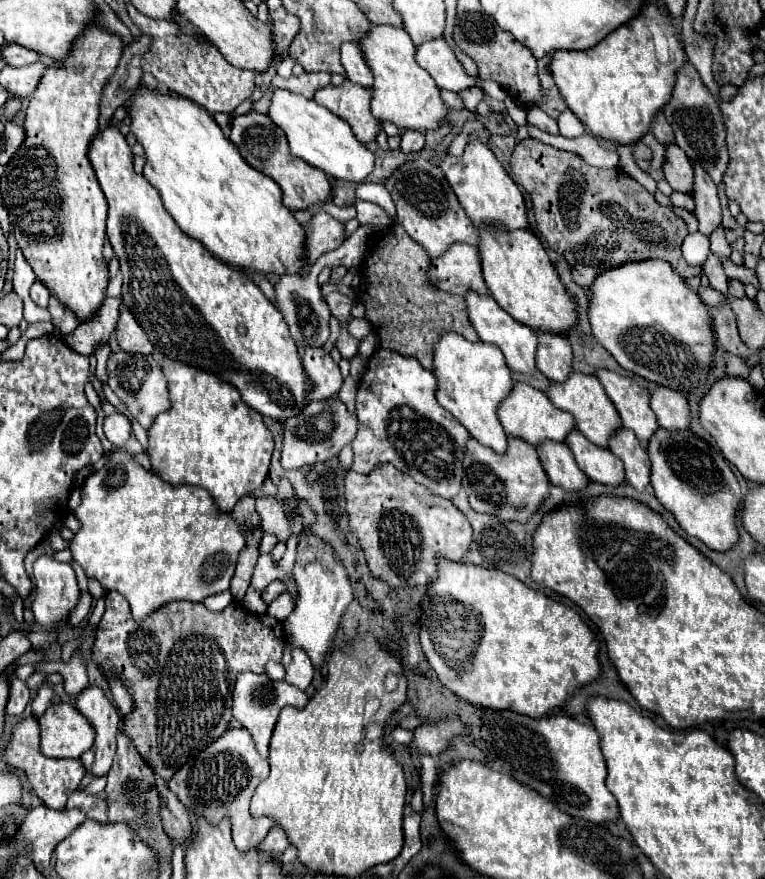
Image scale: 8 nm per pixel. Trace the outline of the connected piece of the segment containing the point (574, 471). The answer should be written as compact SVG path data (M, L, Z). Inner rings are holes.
M548 441L548 445L540 445L540 449L536 451L552 485L562 487L566 491L586 489L590 479L584 471L580 471L572 451L566 445L556 445L554 441Z

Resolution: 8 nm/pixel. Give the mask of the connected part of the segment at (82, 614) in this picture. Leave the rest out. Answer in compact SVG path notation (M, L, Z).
M81 591L80 601L67 621L68 626L76 627L87 617L91 610L92 600L89 592Z

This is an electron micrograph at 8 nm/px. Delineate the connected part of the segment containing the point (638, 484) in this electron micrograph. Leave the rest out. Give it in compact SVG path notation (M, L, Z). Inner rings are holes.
M620 429L610 441L610 451L622 459L626 467L626 481L636 491L644 491L650 485L650 459L646 445L640 443L632 431Z

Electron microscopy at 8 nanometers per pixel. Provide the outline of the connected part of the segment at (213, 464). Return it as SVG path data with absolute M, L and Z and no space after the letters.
M162 357L160 365L168 381L170 409L160 413L160 417L156 417L156 421L152 423L148 431L148 441L150 441L148 455L152 459L154 471L168 483L196 485L210 491L210 495L214 497L216 505L222 511L232 511L236 501L250 491L258 491L264 477L268 475L270 455L274 449L274 437L264 425L262 415L250 409L242 401L242 395L234 385L222 381L220 377L204 369L196 369L188 363L172 361L168 357Z

